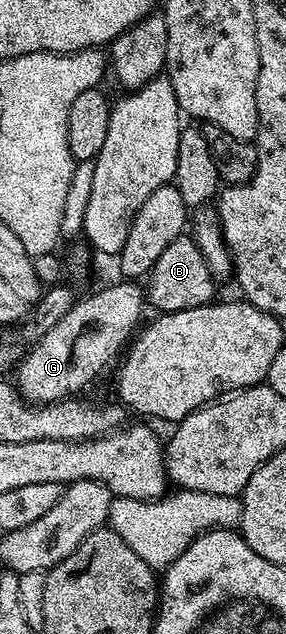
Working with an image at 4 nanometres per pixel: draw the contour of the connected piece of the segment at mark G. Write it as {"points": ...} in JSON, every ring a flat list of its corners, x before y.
{"points":[[122,280,116,286,97,290,88,298,80,297,75,306,28,349,31,351,19,366,17,381,17,389,28,404,49,406,64,398,82,395,82,390,111,361,114,363,120,351,132,341,140,325,139,317,145,311,144,287,131,280]]}

